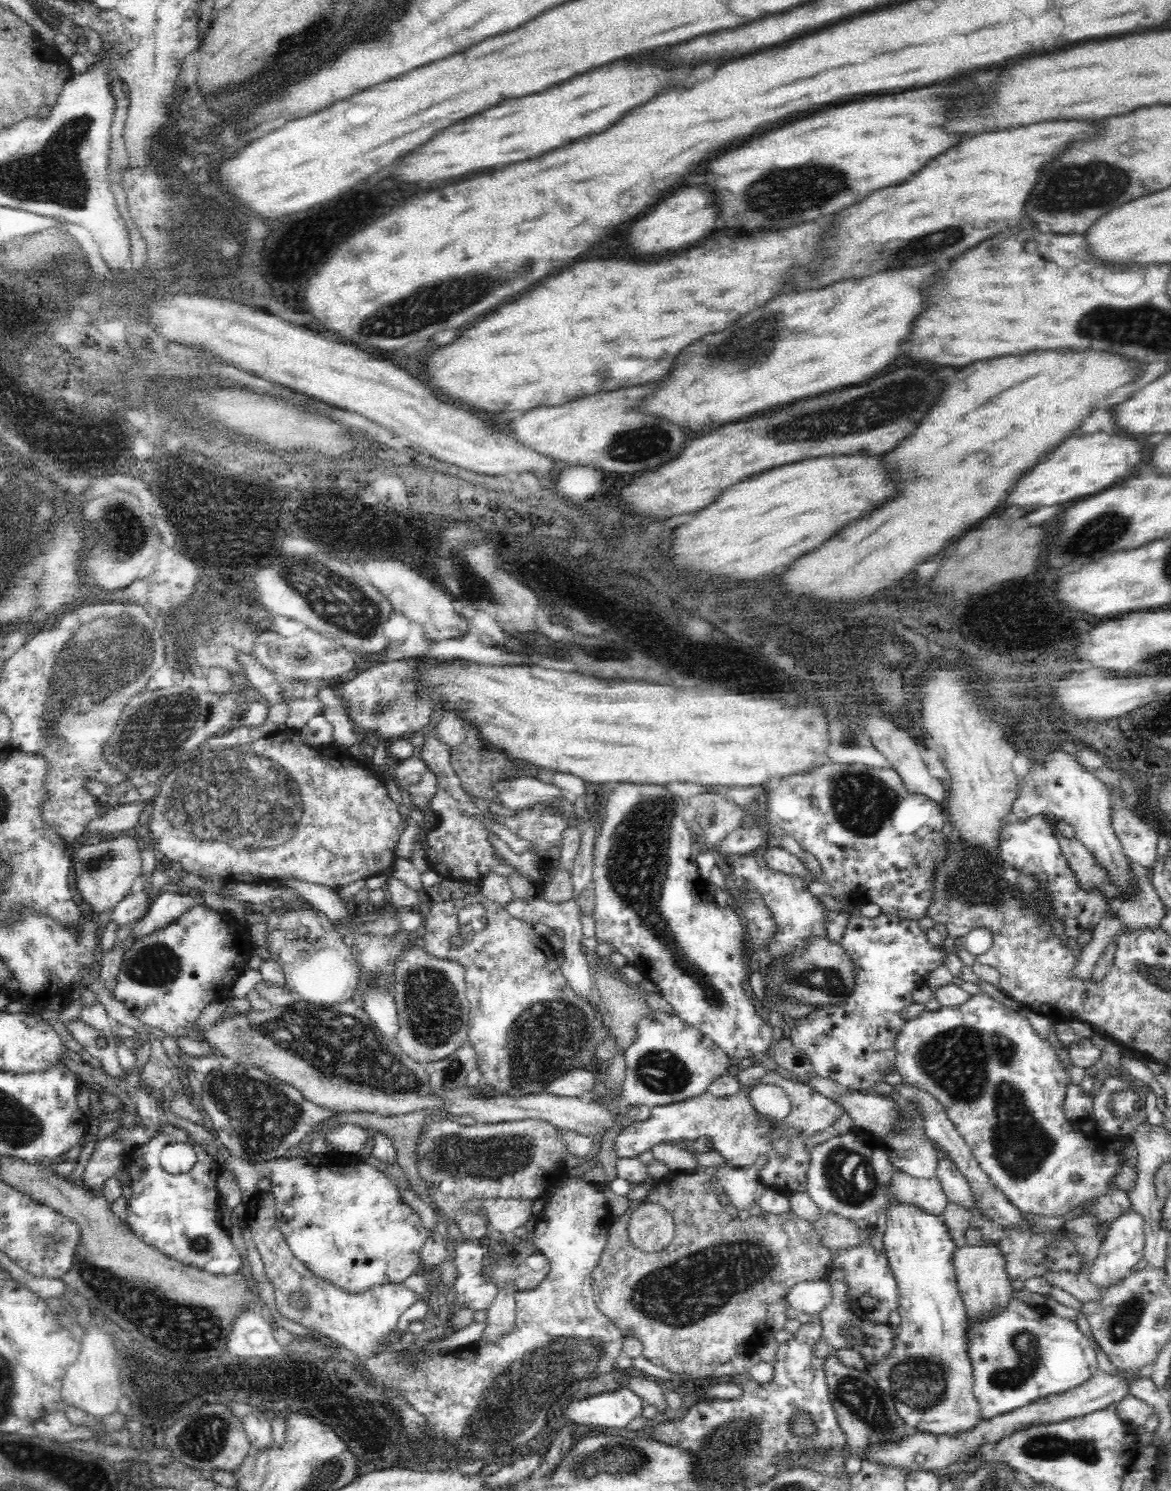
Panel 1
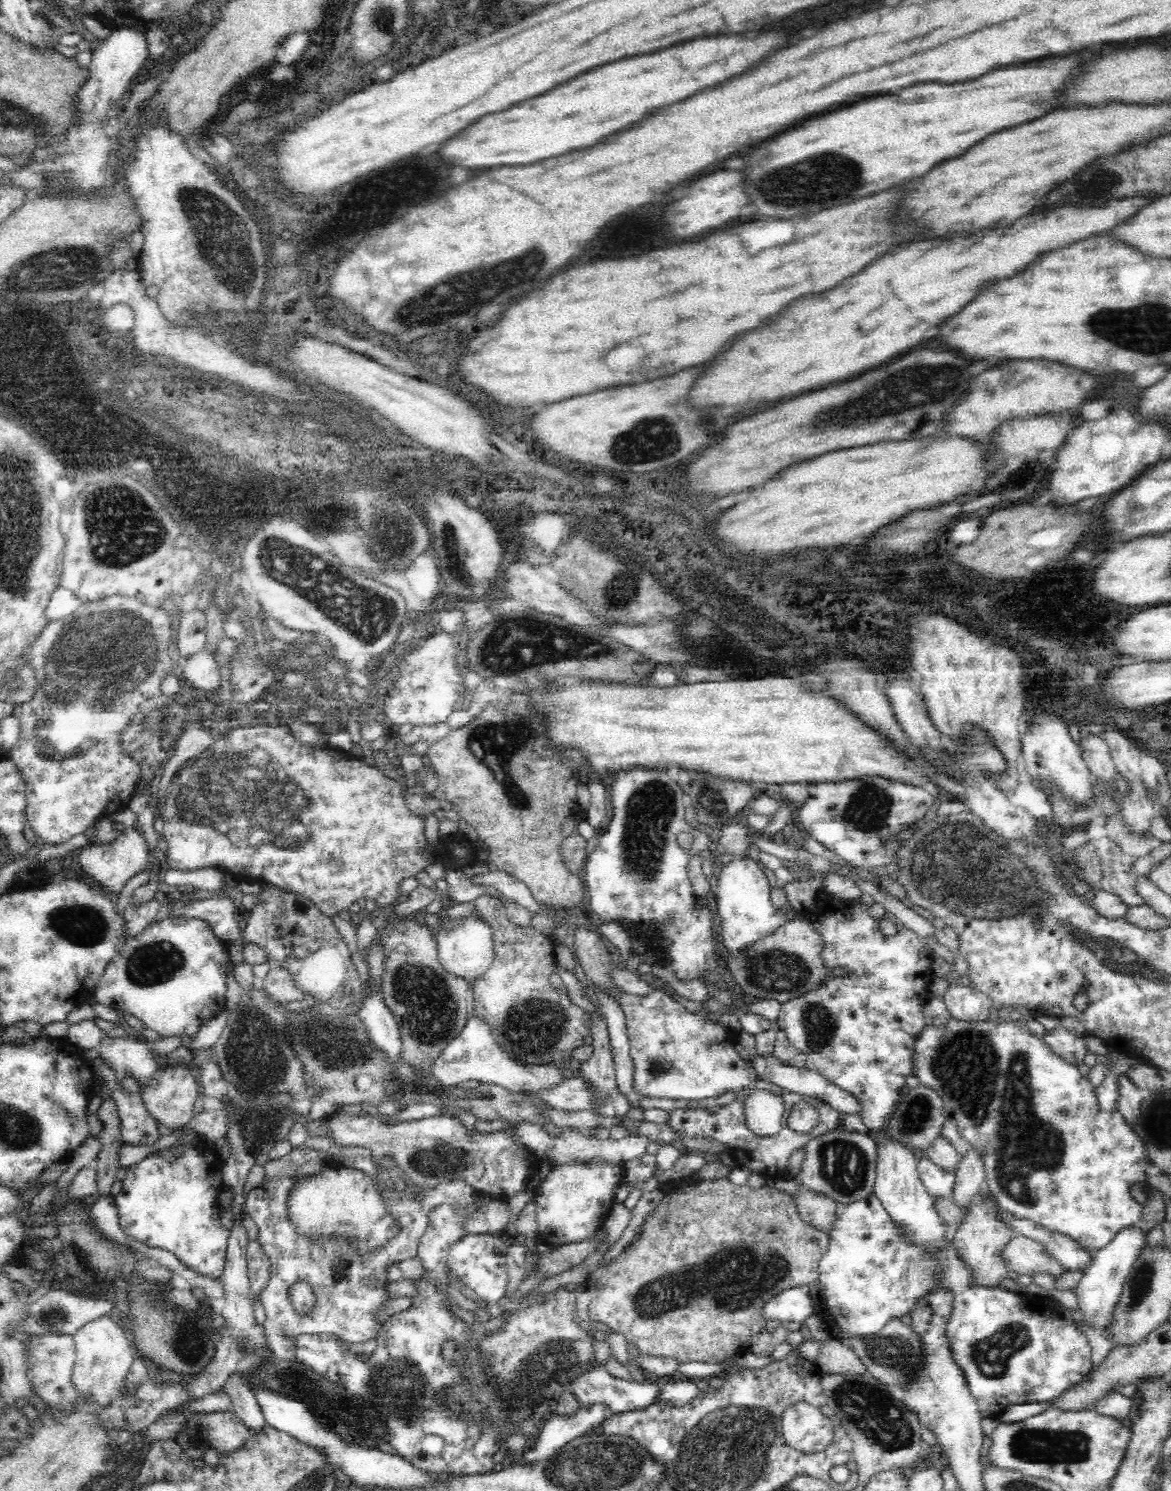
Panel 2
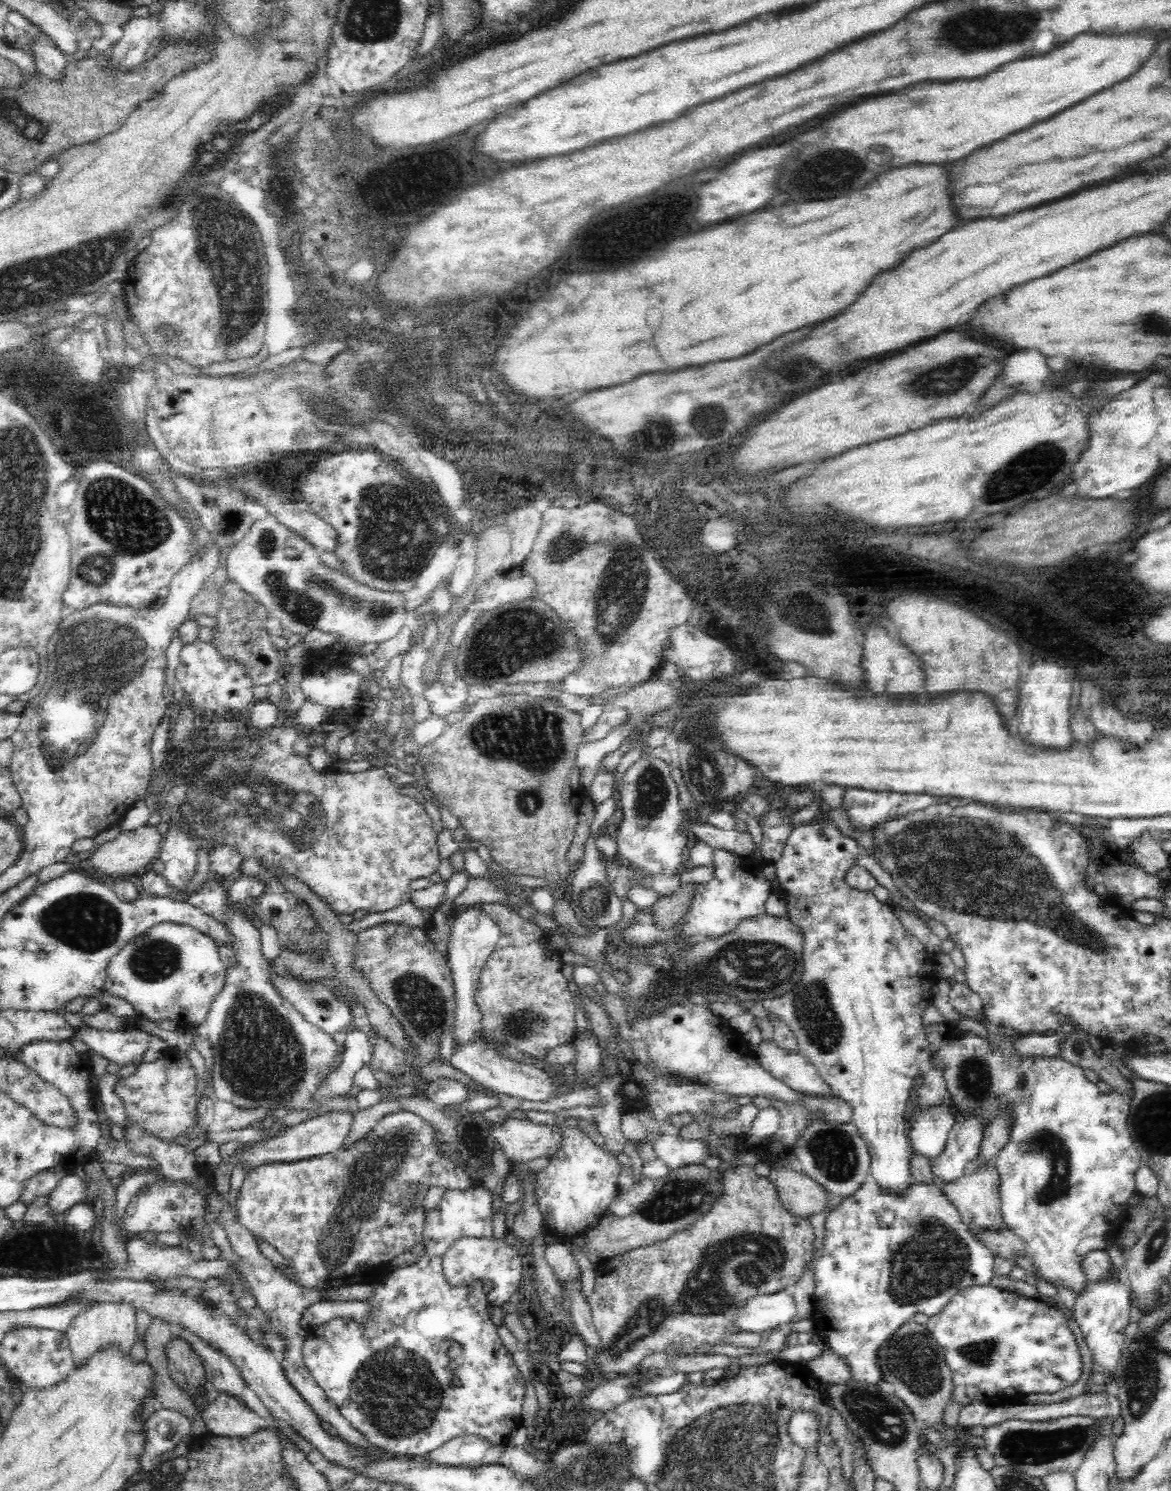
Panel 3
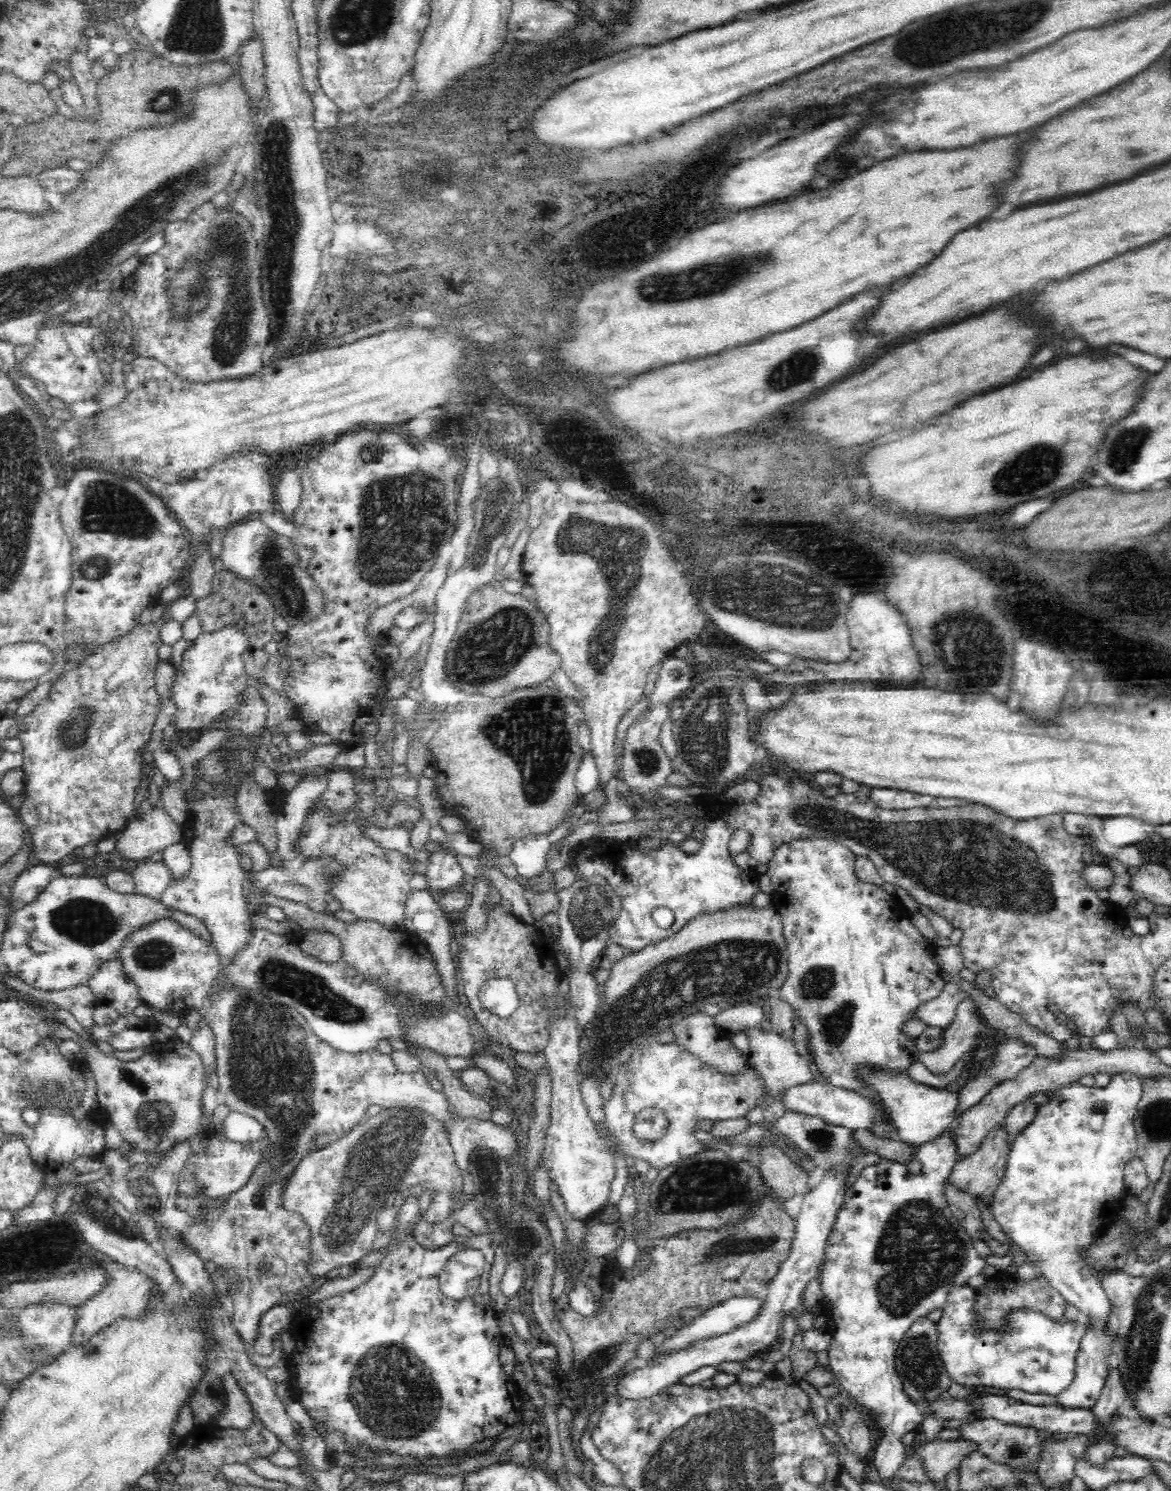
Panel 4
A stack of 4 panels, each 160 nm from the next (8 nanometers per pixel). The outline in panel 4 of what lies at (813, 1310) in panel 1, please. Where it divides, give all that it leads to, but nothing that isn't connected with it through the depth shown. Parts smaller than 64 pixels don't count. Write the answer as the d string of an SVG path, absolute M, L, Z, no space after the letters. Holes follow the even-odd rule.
M738 1296L706 1310L702 1316L694 1319L692 1324L677 1330L676 1336L664 1341L657 1348L658 1355L678 1352L688 1348L691 1343L728 1334L748 1324L764 1308L765 1299L752 1296Z

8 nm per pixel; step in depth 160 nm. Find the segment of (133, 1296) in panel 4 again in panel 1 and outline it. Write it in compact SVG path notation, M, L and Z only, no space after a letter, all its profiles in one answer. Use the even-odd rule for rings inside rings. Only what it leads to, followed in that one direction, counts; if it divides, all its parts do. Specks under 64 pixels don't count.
M88 1326L84 1340L81 1340L81 1349L77 1359L66 1369L63 1376L61 1406L76 1407L99 1420L118 1411L118 1403L125 1390L120 1388L118 1368L114 1366L114 1356L116 1356L116 1350L112 1344L112 1336L98 1326Z

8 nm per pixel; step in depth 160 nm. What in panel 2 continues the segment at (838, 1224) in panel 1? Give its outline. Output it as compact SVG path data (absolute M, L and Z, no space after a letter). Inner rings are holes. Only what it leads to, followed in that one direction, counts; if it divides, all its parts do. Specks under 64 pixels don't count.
M802 1189L802 1194L795 1199L795 1202L800 1219L814 1229L821 1230L826 1235L830 1234L838 1214L838 1204L834 1200Z

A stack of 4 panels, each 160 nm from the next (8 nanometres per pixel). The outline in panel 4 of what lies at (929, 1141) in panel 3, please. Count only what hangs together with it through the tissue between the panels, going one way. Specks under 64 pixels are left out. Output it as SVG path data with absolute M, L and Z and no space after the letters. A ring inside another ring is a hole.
M866 1069L861 1076L863 1082L867 1082L875 1090L883 1103L891 1110L893 1124L896 1125L898 1140L912 1146L912 1149L920 1148L928 1141L937 1139L946 1132L956 1118L955 1110L959 1103L959 1093L956 1088L940 1089L916 1083L902 1073L888 1073L888 1071L868 1071Z

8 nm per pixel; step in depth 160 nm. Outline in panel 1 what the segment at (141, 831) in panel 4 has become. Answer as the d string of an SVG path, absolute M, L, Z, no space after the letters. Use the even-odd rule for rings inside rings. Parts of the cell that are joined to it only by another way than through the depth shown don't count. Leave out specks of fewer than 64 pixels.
M128 833L117 839L75 849L72 860L76 890L98 916L110 912L131 891L134 880L141 872L141 847L140 841Z

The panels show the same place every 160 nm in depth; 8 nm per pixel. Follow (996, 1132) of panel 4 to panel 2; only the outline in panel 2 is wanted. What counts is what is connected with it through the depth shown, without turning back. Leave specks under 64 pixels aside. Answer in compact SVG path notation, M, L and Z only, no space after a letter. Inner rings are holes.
M978 1194L975 1203L970 1205L970 1212L963 1213L964 1224L960 1224L960 1228L952 1233L954 1249L958 1252L958 1256L961 1256L962 1263L970 1270L972 1277L970 1288L972 1286L1000 1288L1001 1282L1010 1274L1002 1256L1008 1242L1014 1238L1014 1233L1011 1226L997 1220L996 1209L993 1200L985 1200Z

